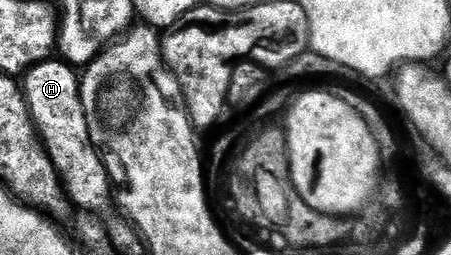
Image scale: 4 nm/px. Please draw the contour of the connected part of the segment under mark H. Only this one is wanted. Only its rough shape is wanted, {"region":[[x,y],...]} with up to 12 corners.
{"region":[[64,60],[23,74],[23,93],[64,193],[110,197],[89,140],[79,74]]}

